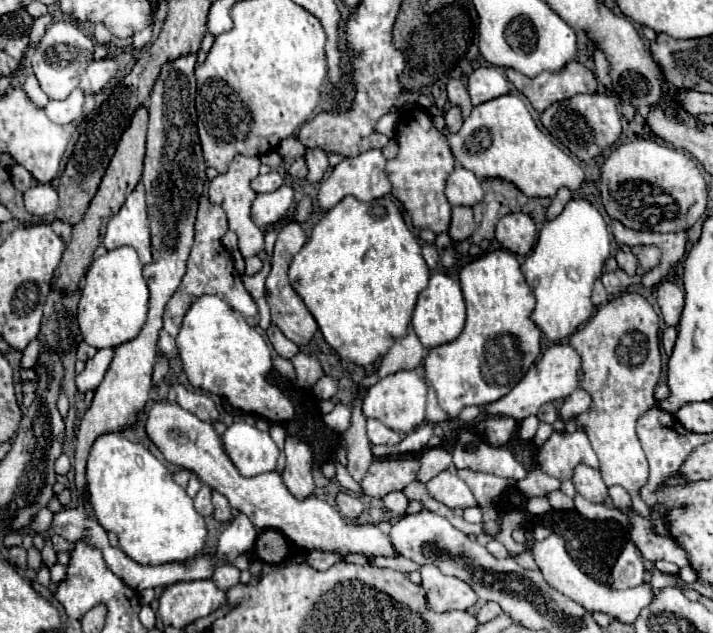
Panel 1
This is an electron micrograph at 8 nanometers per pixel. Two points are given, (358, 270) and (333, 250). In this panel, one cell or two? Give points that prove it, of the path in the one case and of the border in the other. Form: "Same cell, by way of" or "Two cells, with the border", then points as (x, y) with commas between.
Same cell, by way of (349, 259)

